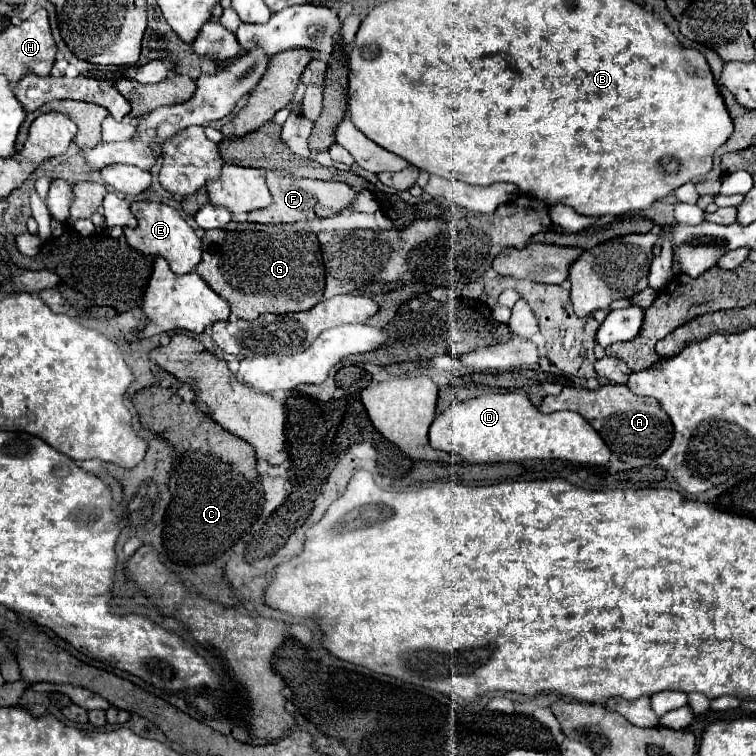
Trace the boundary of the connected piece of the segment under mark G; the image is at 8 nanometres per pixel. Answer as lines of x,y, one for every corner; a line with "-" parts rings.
207,230
201,238
203,258
197,274
223,296
231,312
243,320
255,320
265,312
285,314
313,308
323,298
325,268
321,248
311,232
267,230

